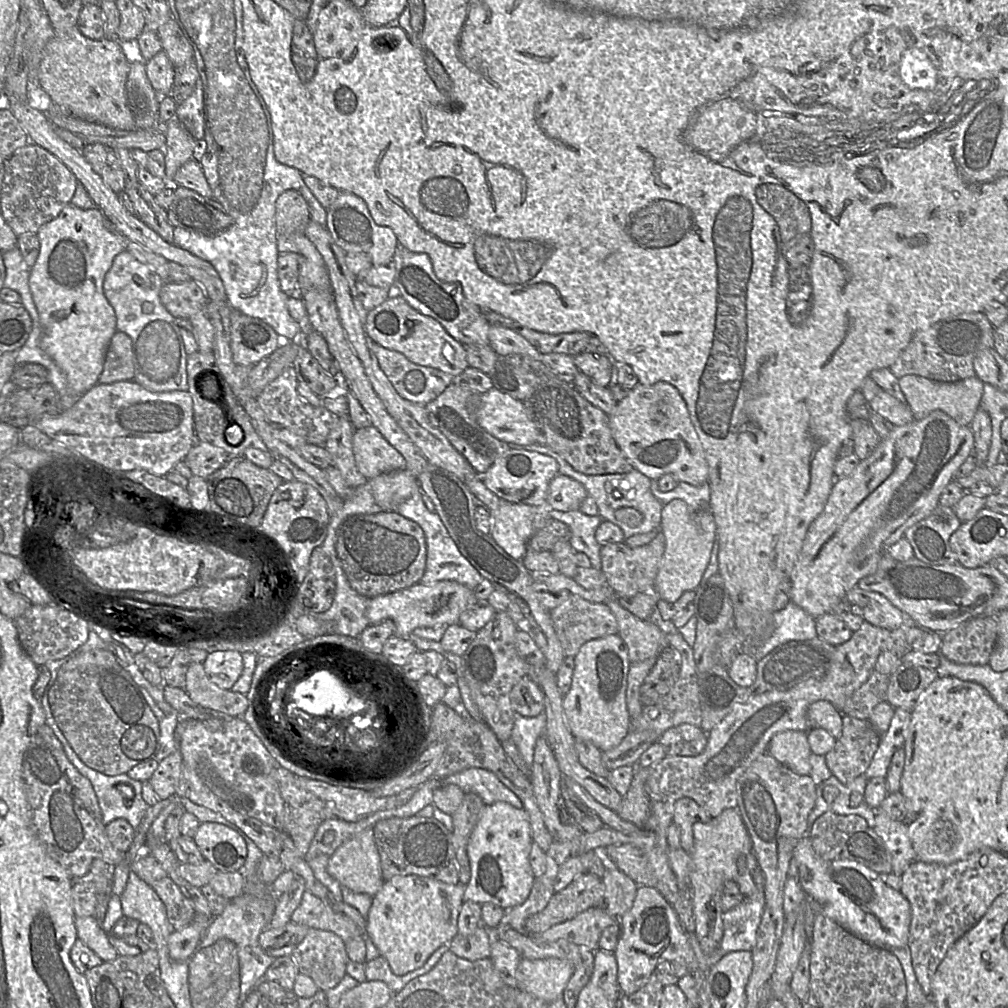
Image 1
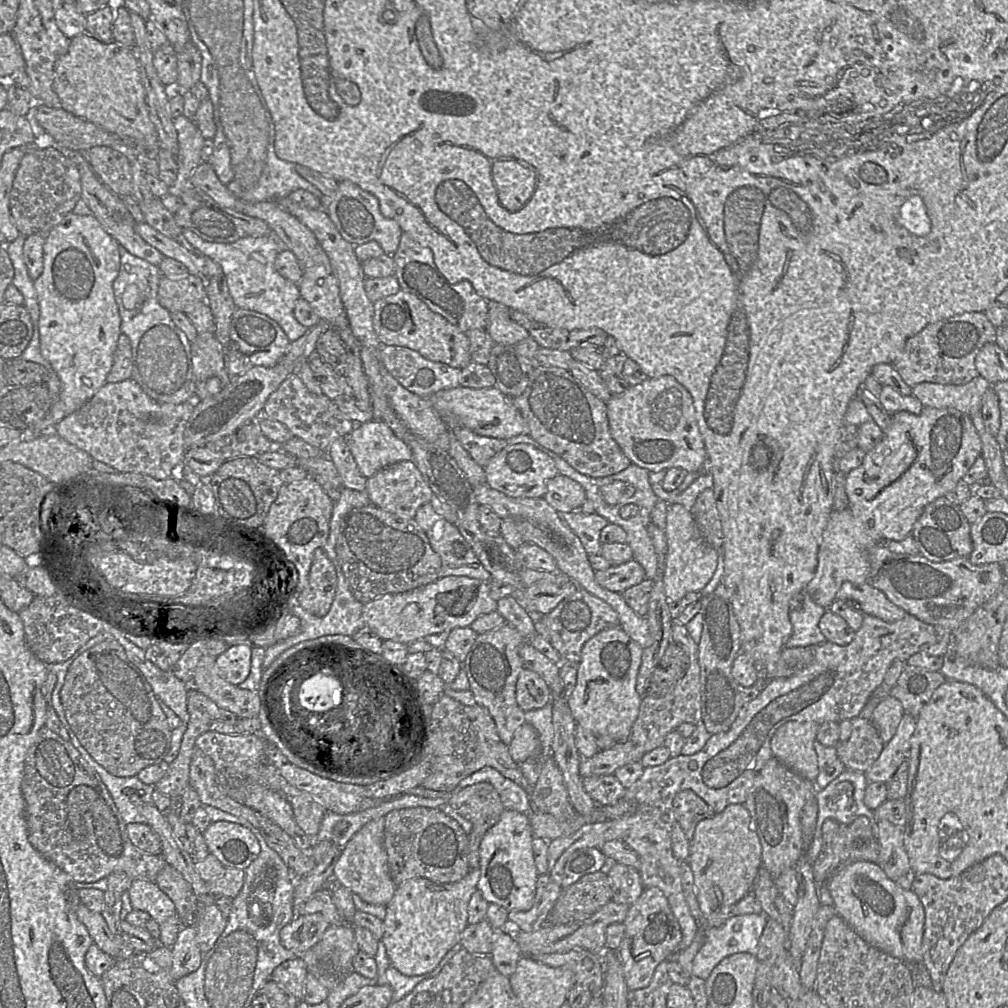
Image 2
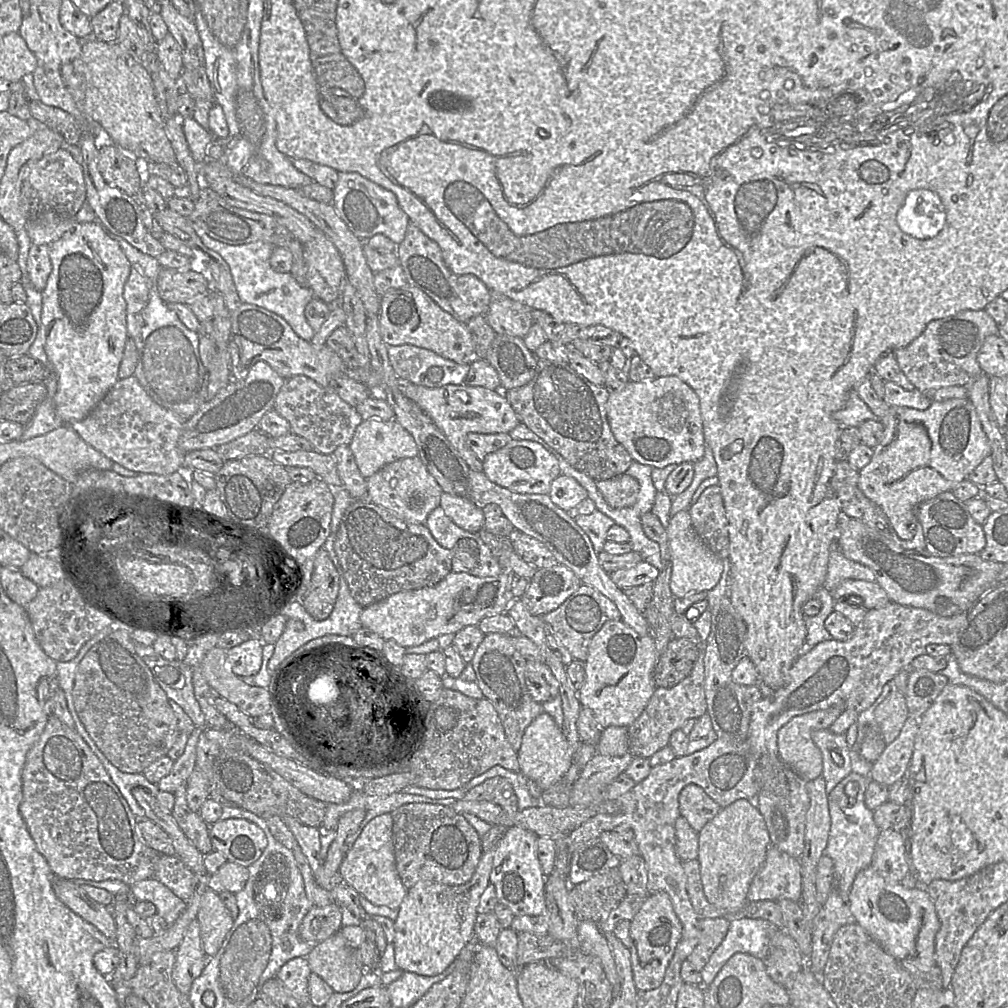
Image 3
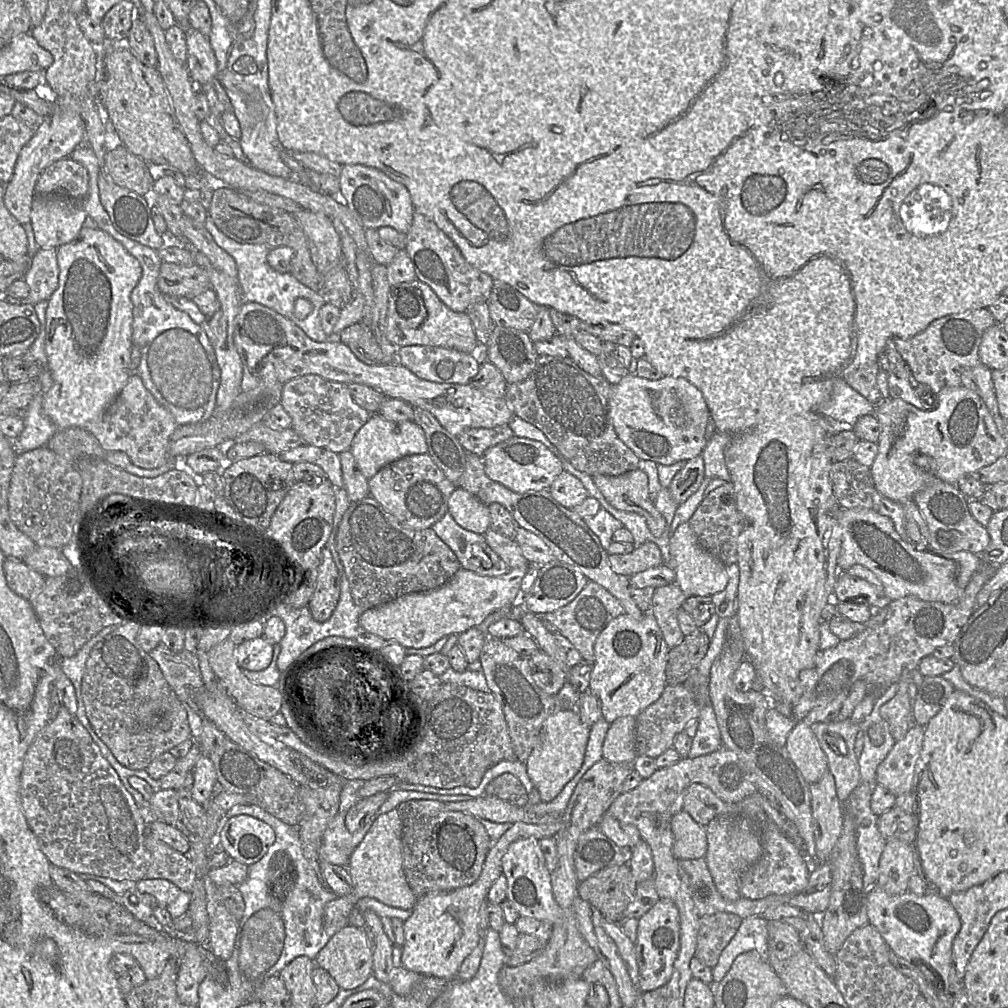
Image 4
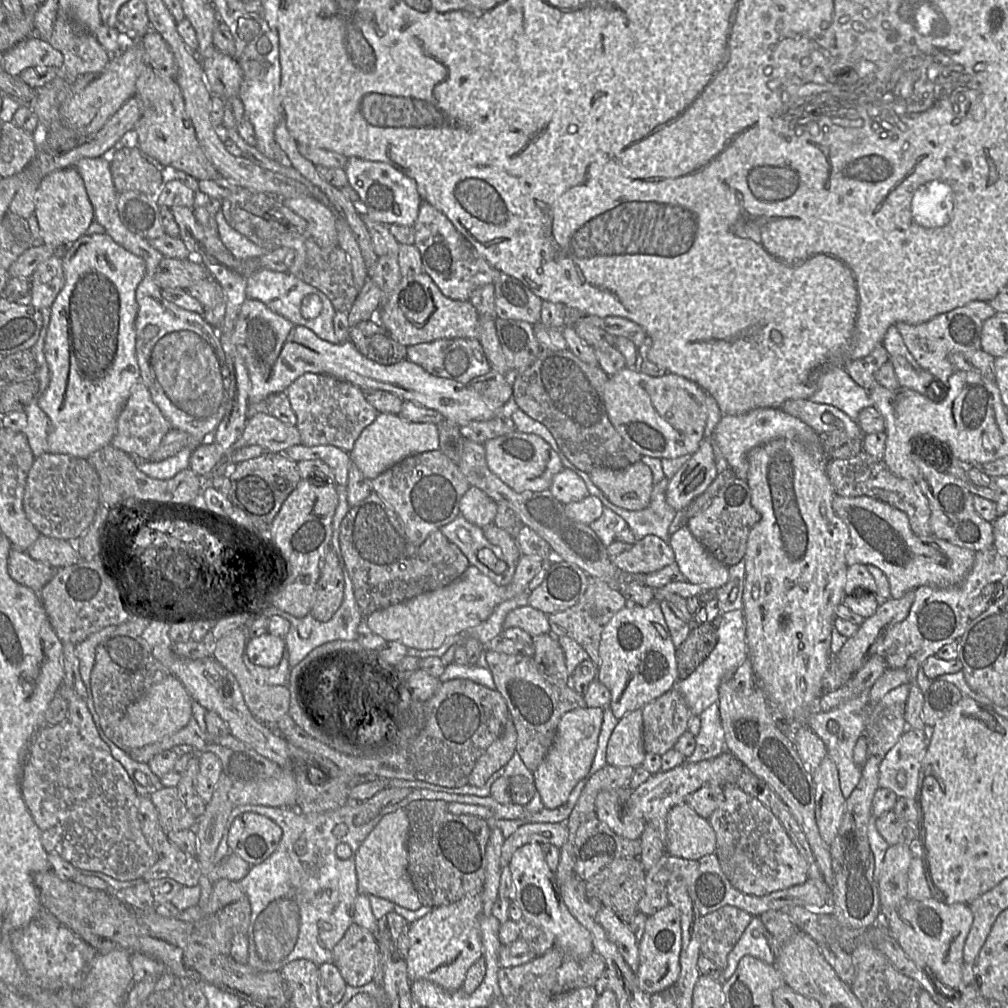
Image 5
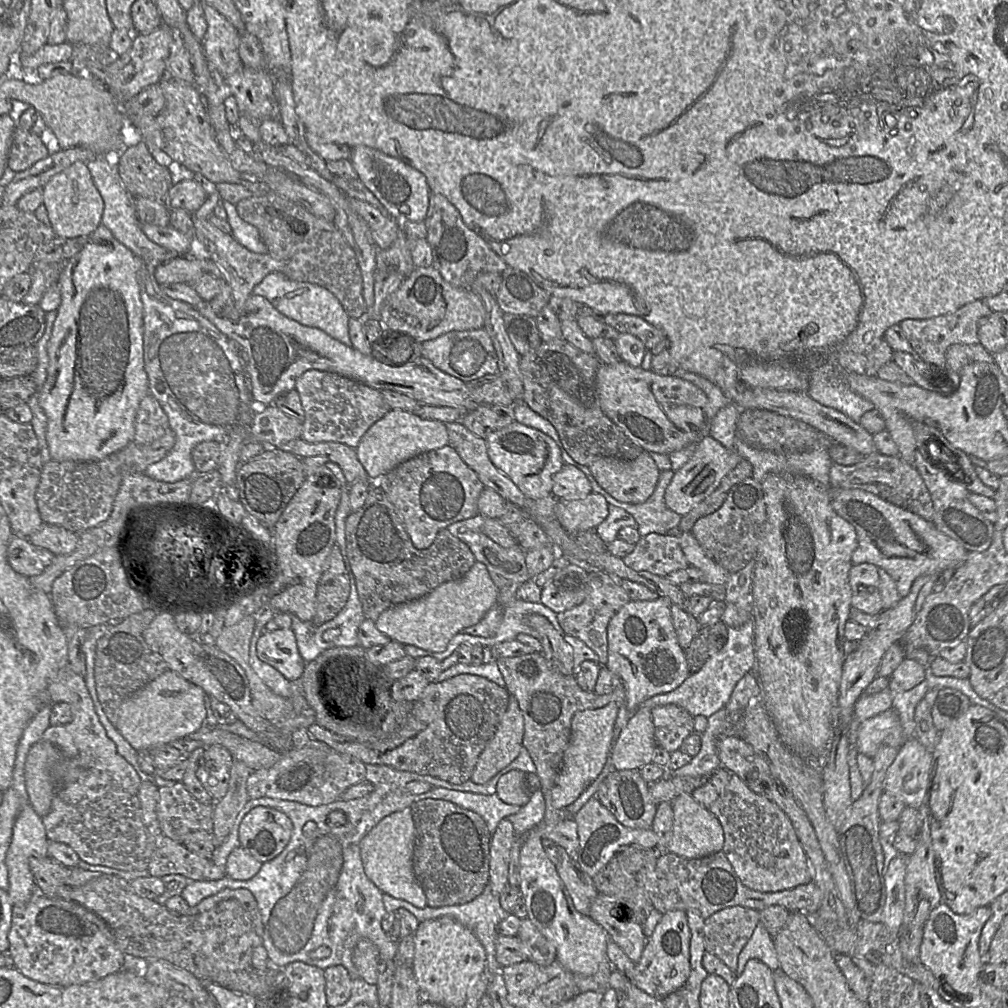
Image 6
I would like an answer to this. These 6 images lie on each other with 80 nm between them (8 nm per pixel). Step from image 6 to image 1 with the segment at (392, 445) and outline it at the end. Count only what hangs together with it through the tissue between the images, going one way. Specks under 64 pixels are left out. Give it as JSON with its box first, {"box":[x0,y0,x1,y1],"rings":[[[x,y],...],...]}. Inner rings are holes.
{"box":[352,425,405,480],"rings":[[[372,425],[354,431],[352,449],[358,470],[368,480],[405,469],[404,457]]]}

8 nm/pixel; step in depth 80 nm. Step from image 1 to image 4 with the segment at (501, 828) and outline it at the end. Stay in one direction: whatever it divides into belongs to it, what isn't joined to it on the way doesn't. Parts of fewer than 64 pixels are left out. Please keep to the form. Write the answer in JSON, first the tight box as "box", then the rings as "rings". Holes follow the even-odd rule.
{"box":[502,838,562,925],"rings":[[[526,838],[513,842],[502,858],[502,873],[507,878],[506,899],[512,903],[520,917],[530,917],[552,925],[560,919],[562,912],[553,895],[552,872],[546,866],[539,840]]]}

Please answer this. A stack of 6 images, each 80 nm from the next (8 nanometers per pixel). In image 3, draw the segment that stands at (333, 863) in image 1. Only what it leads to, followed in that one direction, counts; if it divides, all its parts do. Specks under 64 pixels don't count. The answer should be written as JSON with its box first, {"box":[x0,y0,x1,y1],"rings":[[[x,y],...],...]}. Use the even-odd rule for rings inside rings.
{"box":[338,813,408,909],"rings":[[[391,813],[379,815],[365,826],[345,855],[338,872],[360,896],[371,903],[392,909],[400,907],[408,889],[402,883],[396,868]]]}

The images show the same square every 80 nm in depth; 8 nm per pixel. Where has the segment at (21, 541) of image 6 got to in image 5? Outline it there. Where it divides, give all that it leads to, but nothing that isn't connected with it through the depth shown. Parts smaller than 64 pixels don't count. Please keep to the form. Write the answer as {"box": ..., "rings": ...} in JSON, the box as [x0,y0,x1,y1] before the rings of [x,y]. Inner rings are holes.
{"box":[7,547,55,592],"rings":[[[12,547],[7,560],[8,573],[11,578],[35,592],[51,580],[55,569],[51,566],[32,559],[26,551]]]}

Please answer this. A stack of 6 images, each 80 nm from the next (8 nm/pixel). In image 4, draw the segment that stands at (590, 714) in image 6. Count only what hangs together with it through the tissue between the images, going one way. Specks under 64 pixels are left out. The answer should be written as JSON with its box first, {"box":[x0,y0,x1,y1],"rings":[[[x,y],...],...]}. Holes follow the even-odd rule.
{"box":[525,708,591,802],"rings":[[[575,708],[549,716],[543,724],[539,744],[525,763],[527,773],[543,802],[554,800],[583,765],[591,726],[584,724]]]}

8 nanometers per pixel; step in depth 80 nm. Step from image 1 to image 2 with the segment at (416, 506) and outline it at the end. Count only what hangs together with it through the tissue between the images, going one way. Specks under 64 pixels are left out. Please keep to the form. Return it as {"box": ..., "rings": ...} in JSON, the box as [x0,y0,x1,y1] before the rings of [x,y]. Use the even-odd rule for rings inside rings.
{"box":[414,503,491,581],"rings":[[[430,503],[417,509],[414,520],[425,532],[431,548],[441,559],[439,578],[465,576],[482,581],[491,580],[491,575],[456,526],[437,514]]]}

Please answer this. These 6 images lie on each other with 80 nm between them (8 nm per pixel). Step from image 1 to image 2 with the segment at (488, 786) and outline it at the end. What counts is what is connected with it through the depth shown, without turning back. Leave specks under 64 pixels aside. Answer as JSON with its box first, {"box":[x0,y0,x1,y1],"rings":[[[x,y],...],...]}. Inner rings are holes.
{"box":[458,767,531,813],"rings":[[[484,767],[464,778],[458,788],[466,788],[478,783],[487,782],[493,785],[500,795],[505,809],[515,810],[521,813],[531,811],[529,794],[521,786],[504,777],[498,770],[492,767]]]}

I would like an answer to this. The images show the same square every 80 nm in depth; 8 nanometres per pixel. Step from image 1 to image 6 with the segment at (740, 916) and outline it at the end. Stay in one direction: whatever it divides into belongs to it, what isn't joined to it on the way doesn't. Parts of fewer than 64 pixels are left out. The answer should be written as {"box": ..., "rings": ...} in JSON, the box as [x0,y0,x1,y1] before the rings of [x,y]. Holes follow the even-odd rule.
{"box":[734,922,779,976],"rings":[[[761,922],[757,924],[752,936],[738,955],[738,966],[734,971],[737,976],[742,974],[750,959],[760,960],[773,971],[779,968],[773,938]]]}

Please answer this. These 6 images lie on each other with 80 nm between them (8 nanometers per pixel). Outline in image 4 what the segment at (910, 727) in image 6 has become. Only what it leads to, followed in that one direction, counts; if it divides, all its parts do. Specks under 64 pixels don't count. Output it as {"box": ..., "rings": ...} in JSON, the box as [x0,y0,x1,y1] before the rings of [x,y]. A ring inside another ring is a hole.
{"box":[858,683,897,787],"rings":[[[896,683],[888,686],[877,698],[872,712],[860,722],[860,732],[863,735],[864,747],[858,758],[860,780],[874,787],[876,770],[892,749],[896,740],[889,732],[888,725],[880,717],[879,711],[883,704],[891,700],[897,693]]]}

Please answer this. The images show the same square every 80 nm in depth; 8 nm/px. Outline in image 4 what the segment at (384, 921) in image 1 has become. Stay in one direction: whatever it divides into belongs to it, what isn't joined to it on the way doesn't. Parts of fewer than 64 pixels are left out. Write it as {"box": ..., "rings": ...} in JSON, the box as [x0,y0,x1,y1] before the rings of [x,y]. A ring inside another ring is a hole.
{"box":[400,820,562,979],"rings":[[[562,820],[550,825],[515,823],[493,842],[487,852],[482,873],[475,883],[450,892],[419,897],[411,910],[411,916],[403,922],[405,942],[400,947],[401,966],[423,976],[455,979],[463,961],[480,942],[480,909],[487,900],[489,889],[502,874],[502,858],[509,846],[520,839],[555,838],[561,827]]]}

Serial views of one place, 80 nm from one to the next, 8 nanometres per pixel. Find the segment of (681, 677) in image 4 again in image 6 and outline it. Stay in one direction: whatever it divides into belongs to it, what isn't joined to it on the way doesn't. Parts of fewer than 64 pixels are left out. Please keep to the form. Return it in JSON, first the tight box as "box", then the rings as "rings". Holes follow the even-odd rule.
{"box":[684,621,728,674],"rings":[[[722,621],[701,626],[698,634],[684,649],[691,674],[699,671],[710,657],[725,646],[728,639],[728,628]]]}

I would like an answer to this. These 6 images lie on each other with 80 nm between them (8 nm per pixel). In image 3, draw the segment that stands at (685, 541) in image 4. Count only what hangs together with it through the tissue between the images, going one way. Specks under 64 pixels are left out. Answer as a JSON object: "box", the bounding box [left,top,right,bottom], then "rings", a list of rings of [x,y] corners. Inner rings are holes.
{"box":[666,510,722,598],"rings":[[[682,510],[673,515],[666,528],[671,551],[672,573],[670,589],[675,598],[691,593],[707,592],[714,588],[722,575],[722,559],[713,553],[701,540],[692,526],[689,510]]]}

